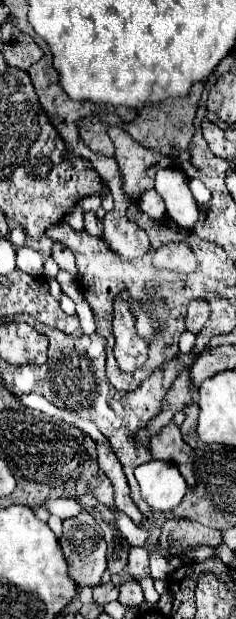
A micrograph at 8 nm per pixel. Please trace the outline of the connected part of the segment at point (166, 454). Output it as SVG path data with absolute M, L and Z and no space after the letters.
M169 423L155 437L151 437L151 455L153 455L153 459L177 463L181 475L187 479L187 485L195 487L195 477L191 473L193 449L181 439L177 425Z

